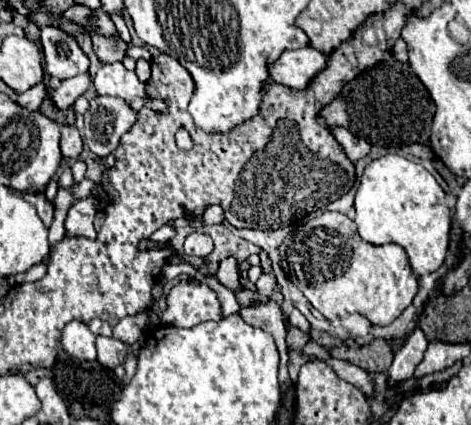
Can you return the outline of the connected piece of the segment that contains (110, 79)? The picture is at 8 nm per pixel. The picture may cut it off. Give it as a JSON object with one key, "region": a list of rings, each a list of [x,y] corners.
{"region":[[[122,62],[104,64],[94,80],[94,90],[98,96],[116,96],[128,102],[132,110],[140,110],[142,106],[154,110],[154,112],[166,112],[168,104],[160,98],[150,98],[146,94],[146,82],[140,82],[136,72],[130,72],[124,68]]]}

